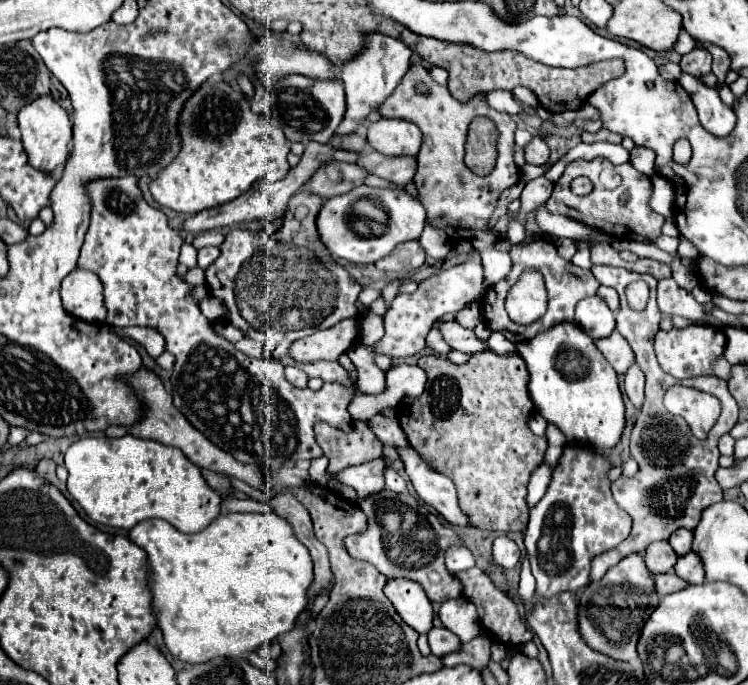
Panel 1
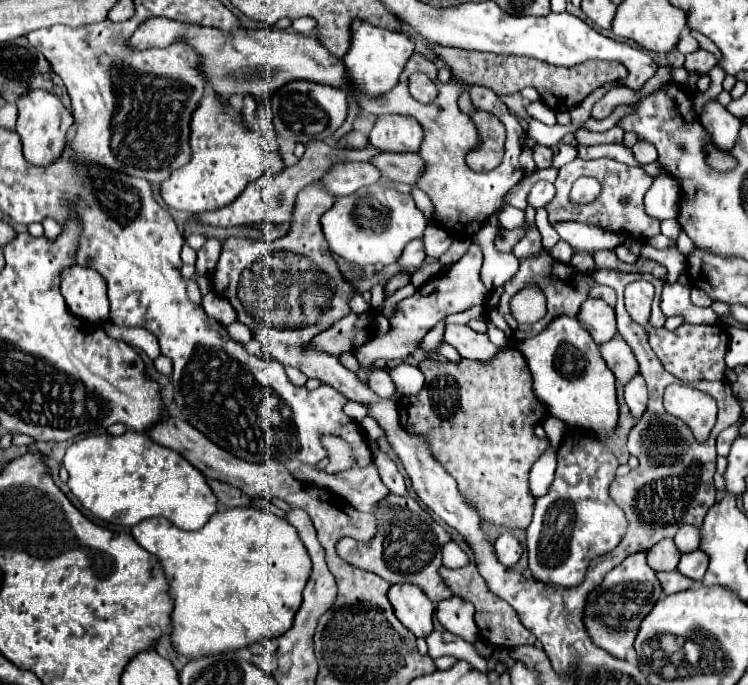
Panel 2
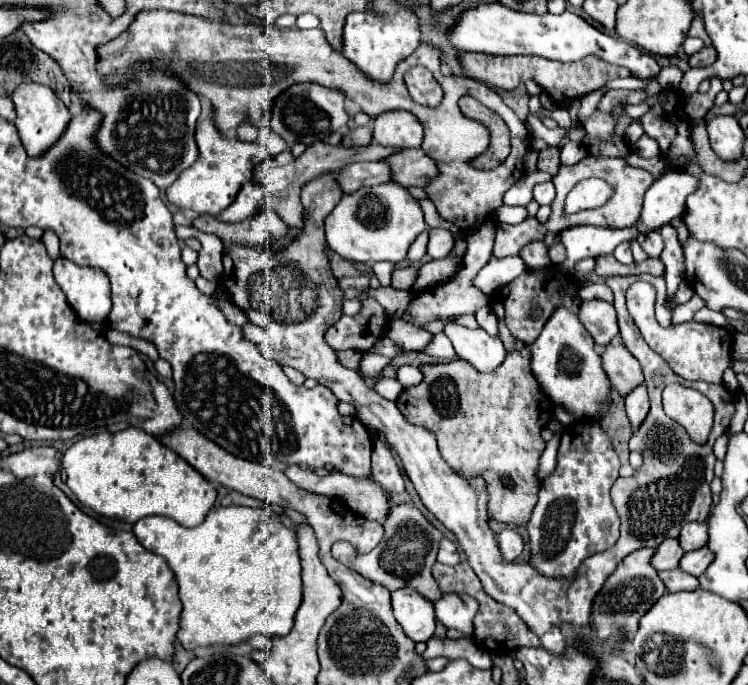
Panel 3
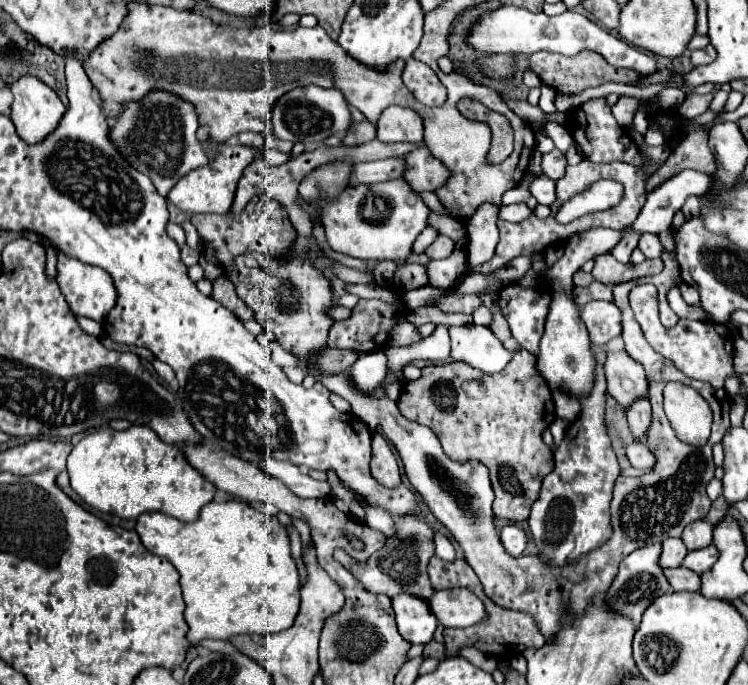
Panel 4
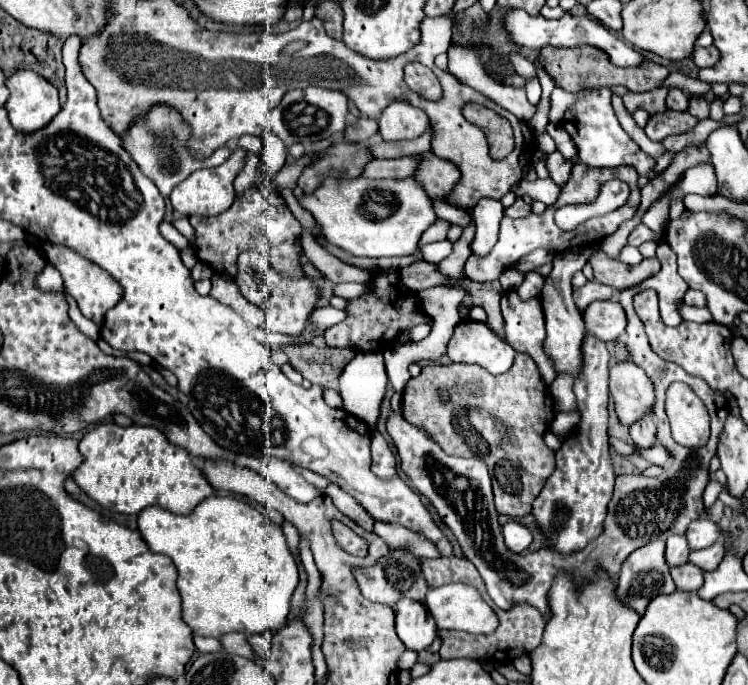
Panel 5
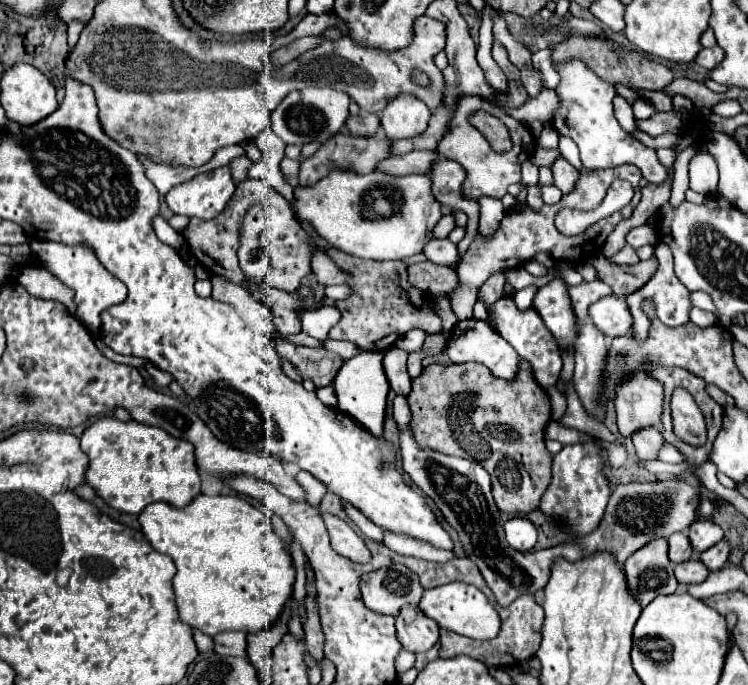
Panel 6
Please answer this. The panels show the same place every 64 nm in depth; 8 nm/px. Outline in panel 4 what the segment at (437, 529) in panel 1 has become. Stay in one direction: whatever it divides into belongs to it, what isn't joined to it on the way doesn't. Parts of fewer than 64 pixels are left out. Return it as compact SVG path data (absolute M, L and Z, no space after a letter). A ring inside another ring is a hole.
M406 514L406 516L398 516L394 520L394 536L386 538L386 544L382 550L374 552L368 560L358 562L354 560L350 554L346 554L344 550L334 550L334 558L348 568L370 592L378 592L378 594L386 594L386 596L394 596L400 592L408 592L414 594L422 600L428 600L434 596L434 586L428 578L428 562L434 556L434 530L426 524L424 518L416 518L416 514Z

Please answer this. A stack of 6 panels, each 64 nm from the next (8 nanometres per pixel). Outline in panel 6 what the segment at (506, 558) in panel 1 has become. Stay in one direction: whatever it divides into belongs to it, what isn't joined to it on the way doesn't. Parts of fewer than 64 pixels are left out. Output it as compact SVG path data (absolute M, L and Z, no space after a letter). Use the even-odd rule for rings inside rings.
M512 518L504 524L508 544L518 552L528 552L536 544L536 528L528 518Z

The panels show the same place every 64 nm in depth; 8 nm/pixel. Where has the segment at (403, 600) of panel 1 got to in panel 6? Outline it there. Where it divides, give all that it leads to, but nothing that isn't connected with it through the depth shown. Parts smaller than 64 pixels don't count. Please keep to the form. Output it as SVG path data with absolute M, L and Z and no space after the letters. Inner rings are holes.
M402 608L396 616L396 632L400 644L410 652L426 652L438 640L438 624L420 610Z

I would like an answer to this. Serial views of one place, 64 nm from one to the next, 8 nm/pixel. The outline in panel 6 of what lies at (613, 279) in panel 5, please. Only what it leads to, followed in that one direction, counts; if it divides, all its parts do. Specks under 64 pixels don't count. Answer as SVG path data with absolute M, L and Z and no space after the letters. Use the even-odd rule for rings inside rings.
M596 254L596 256L588 258L586 262L596 268L598 278L602 282L606 282L614 290L616 296L626 296L626 294L638 290L638 286L646 284L652 278L654 270L658 268L658 260L654 256L650 260L638 262L634 266L614 264L604 254Z

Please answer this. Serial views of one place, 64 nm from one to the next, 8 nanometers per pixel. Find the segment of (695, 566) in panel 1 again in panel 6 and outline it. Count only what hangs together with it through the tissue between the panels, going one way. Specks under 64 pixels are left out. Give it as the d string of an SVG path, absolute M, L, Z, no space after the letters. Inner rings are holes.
M722 540L722 542L714 544L712 548L704 550L700 554L700 560L708 570L720 570L728 562L728 554L730 554L730 546L726 540Z

